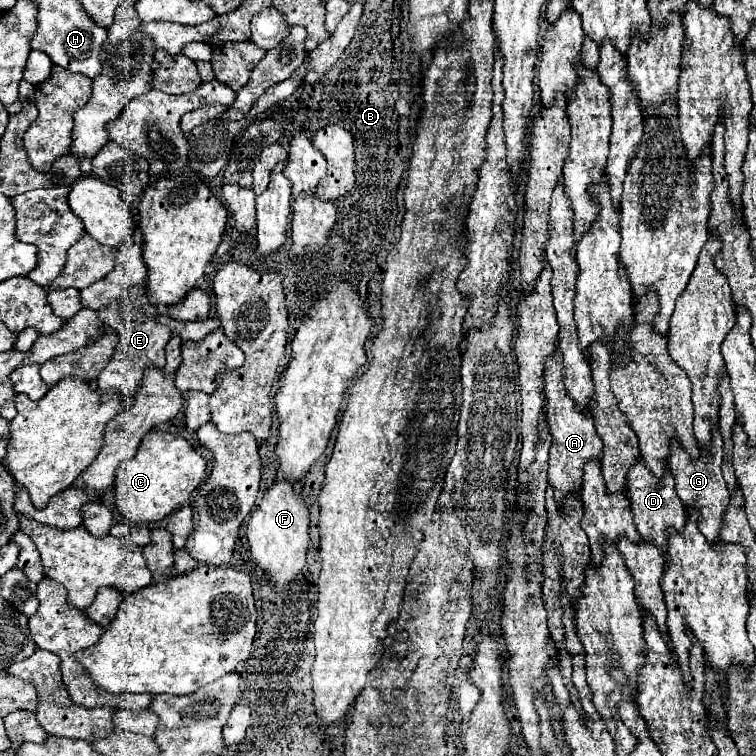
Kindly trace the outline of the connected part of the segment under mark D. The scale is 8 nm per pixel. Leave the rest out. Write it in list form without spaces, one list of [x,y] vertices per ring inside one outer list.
[[[639,459],[635,461],[635,465],[631,467],[631,471],[627,473],[627,495],[631,499],[631,509],[635,515],[635,525],[637,531],[641,533],[641,539],[647,543],[655,543],[663,555],[667,555],[665,545],[667,545],[667,529],[669,527],[677,527],[683,529],[685,523],[685,505],[681,503],[677,491],[675,491],[675,479],[671,475],[671,471],[663,473],[663,477],[655,477],[647,467],[645,461]]]

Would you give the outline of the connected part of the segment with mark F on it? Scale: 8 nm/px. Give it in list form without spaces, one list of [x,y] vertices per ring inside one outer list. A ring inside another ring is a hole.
[[[275,481],[265,493],[259,509],[253,511],[247,523],[247,539],[253,561],[269,575],[275,591],[283,591],[305,565],[305,553],[309,545],[309,509],[301,495],[295,493],[291,483]]]

